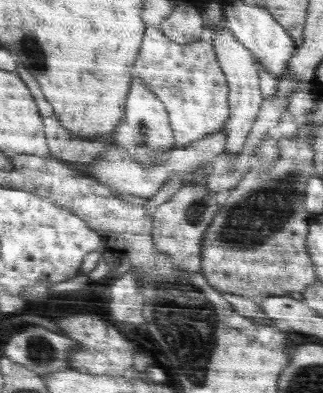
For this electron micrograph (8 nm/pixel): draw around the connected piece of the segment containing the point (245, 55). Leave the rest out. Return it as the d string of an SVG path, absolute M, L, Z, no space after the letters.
M216 26L211 28L211 32L211 45L217 51L218 62L225 72L227 80L229 80L230 118L226 121L224 128L227 132L227 145L225 145L223 155L227 156L227 160L231 164L229 165L229 170L235 170L235 160L237 160L237 156L243 150L245 138L247 138L247 135L252 130L253 123L262 105L263 97L259 88L258 66L251 52L243 44L239 44L239 40L235 38L235 34L229 28L226 26Z

